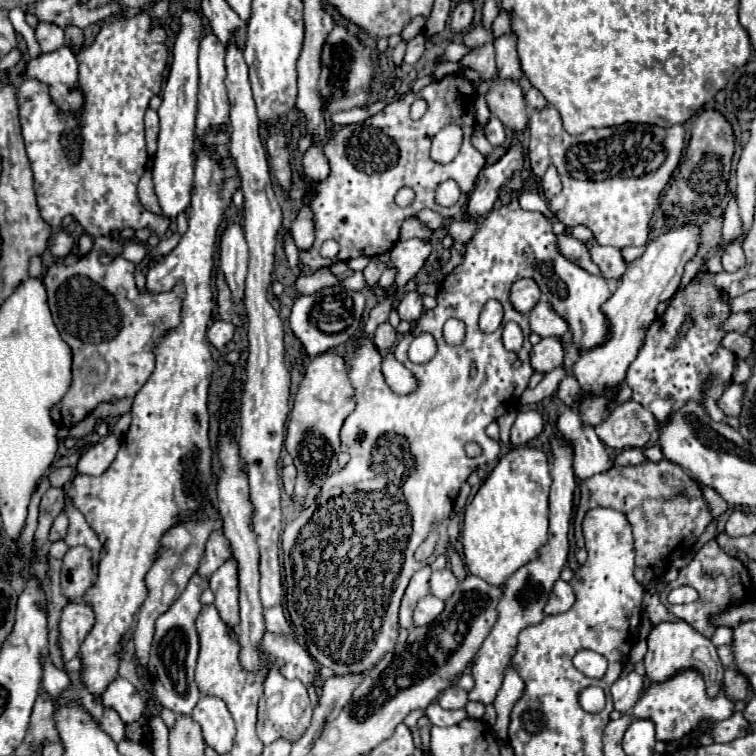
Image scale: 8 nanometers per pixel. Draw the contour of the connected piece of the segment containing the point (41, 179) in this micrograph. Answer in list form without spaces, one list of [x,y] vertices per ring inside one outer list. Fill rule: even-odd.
[[[138,14],[130,20],[116,18],[108,24],[104,24],[96,36],[96,40],[86,46],[82,52],[78,52],[78,80],[84,94],[84,106],[78,112],[78,116],[72,116],[70,112],[58,110],[56,102],[52,102],[48,86],[42,86],[40,80],[26,78],[22,86],[18,88],[18,106],[20,106],[20,124],[22,124],[22,138],[26,144],[26,154],[34,172],[34,190],[36,200],[42,218],[52,226],[58,228],[62,218],[66,214],[72,214],[90,236],[110,236],[114,232],[120,232],[122,228],[152,228],[154,234],[164,236],[168,230],[170,220],[156,216],[148,212],[136,196],[136,186],[140,176],[144,174],[148,152],[146,152],[146,140],[144,140],[144,112],[148,110],[148,102],[152,96],[160,92],[162,86],[162,72],[166,68],[168,50],[164,46],[166,42],[166,30],[154,28],[150,30],[150,16]],[[80,128],[80,158],[72,160],[66,154],[66,148],[62,148],[60,138]]]

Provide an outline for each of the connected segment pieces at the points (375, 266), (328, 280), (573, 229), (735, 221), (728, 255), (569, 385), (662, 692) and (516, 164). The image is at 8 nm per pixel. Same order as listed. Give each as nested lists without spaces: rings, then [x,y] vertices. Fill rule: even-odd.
[[[370,260],[370,264],[364,268],[364,276],[366,276],[366,282],[370,284],[370,286],[376,286],[376,282],[378,282],[378,278],[382,276],[382,272],[384,272],[384,268],[386,268],[386,264],[384,262],[378,262],[378,260]]]
[[[304,268],[300,272],[300,276],[296,278],[296,296],[304,296],[304,294],[314,294],[322,288],[328,288],[328,286],[336,286],[340,284],[342,280],[338,276],[334,276],[330,272],[330,268],[320,268],[312,274],[306,274]]]
[[[570,226],[570,228],[566,228],[566,232],[568,234],[572,234],[574,238],[578,238],[580,242],[594,242],[596,244],[596,240],[594,240],[594,236],[592,236],[592,232],[586,228],[586,226]]]
[[[728,202],[724,210],[724,228],[722,228],[722,238],[732,240],[740,234],[740,218],[738,218],[738,206],[736,202]]]
[[[730,244],[722,256],[722,266],[726,272],[736,272],[740,268],[744,268],[744,250],[740,244]]]
[[[566,376],[560,386],[558,386],[558,398],[566,404],[566,406],[578,406],[580,402],[580,384],[576,382],[574,376]]]
[[[680,670],[672,678],[664,682],[650,684],[642,696],[638,698],[636,706],[632,708],[632,714],[636,720],[652,720],[656,726],[656,738],[662,742],[680,740],[682,736],[690,734],[702,720],[726,720],[734,712],[734,702],[726,696],[724,686],[720,688],[720,694],[710,698],[706,694],[704,678],[698,670]]]
[[[514,144],[496,164],[486,166],[480,172],[476,190],[470,194],[468,208],[466,208],[466,218],[468,220],[482,218],[492,210],[494,202],[498,200],[500,188],[512,178],[512,174],[516,170],[522,168],[522,162],[524,162],[522,144]]]

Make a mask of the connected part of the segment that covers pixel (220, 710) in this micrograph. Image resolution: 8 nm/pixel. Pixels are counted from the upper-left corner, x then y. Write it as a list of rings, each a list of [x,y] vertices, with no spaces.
[[[202,696],[196,708],[192,710],[192,718],[200,724],[204,742],[214,748],[218,754],[228,754],[234,744],[236,726],[226,708],[226,704],[216,696]]]

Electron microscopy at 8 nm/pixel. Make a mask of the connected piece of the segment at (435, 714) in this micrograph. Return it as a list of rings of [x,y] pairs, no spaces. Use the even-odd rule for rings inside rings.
[[[438,702],[428,704],[424,714],[430,720],[430,724],[434,724],[434,726],[452,726],[452,724],[462,722],[466,718],[464,710],[444,710]]]

